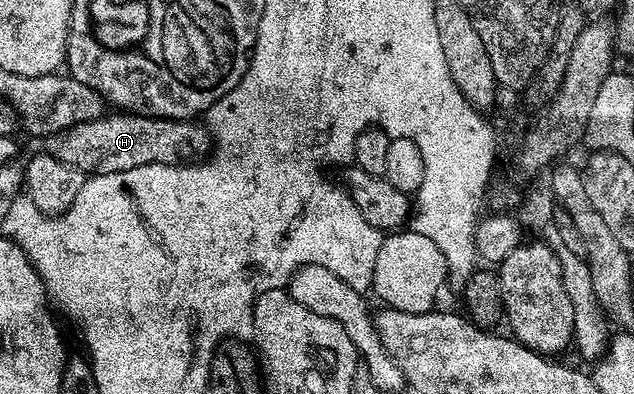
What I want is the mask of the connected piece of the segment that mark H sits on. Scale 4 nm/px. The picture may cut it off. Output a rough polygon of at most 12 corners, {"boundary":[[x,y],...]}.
{"boundary":[[104,114],[42,137],[84,177],[195,162],[211,133],[191,120]]}

